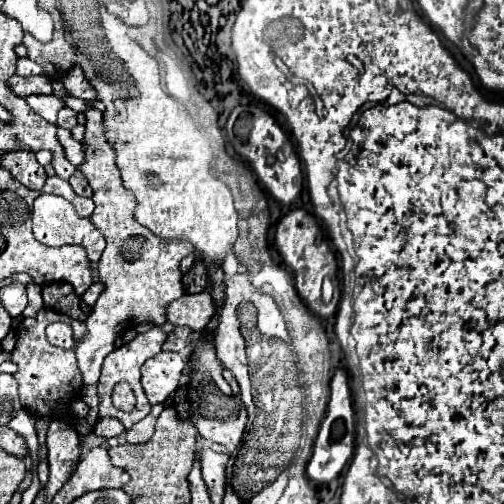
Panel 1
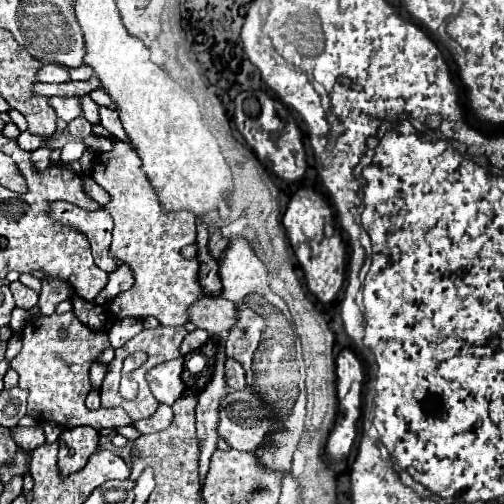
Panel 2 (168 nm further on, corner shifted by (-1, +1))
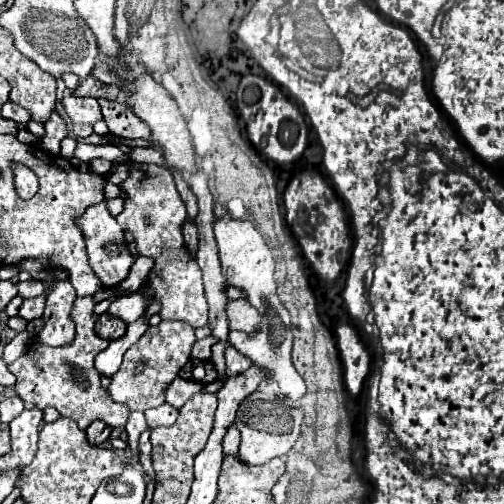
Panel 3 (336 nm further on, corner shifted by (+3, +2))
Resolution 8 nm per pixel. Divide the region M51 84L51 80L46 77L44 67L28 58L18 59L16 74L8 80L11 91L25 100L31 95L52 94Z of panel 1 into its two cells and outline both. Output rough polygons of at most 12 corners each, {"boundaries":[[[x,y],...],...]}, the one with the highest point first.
{"boundaries":[[[28,58],[18,59],[20,77],[46,75],[44,67]],[[46,75],[8,80],[14,94],[27,100],[31,95],[53,93]]]}

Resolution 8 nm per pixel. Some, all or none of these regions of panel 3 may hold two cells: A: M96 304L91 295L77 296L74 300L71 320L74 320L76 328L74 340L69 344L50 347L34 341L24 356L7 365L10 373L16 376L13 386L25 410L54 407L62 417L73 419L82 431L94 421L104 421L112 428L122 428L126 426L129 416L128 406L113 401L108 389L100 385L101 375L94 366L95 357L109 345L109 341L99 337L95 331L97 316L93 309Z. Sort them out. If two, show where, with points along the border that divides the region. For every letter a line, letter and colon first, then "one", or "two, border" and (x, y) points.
A: one

